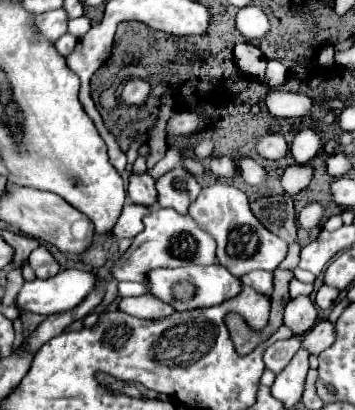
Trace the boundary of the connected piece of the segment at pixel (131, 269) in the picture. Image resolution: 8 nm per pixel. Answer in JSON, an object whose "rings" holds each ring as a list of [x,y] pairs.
{"rings":[[[154,208],[142,218],[144,230],[132,240],[132,246],[112,264],[110,276],[118,282],[146,282],[146,274],[154,268],[176,268],[190,264],[214,264],[214,240],[192,222],[190,216],[182,216],[170,208]]]}

